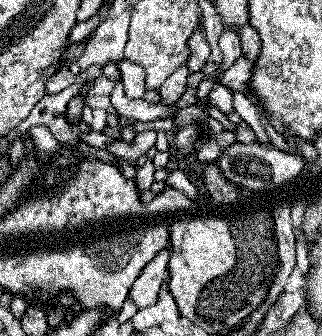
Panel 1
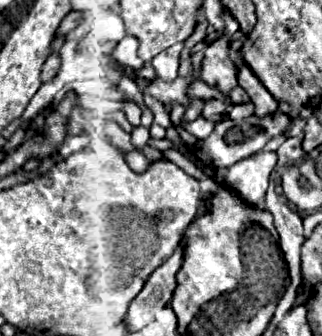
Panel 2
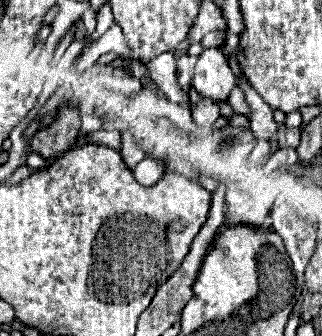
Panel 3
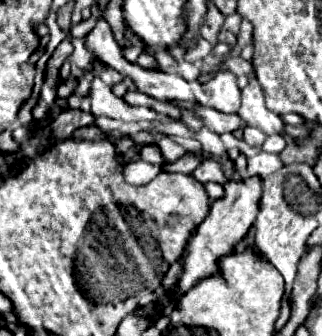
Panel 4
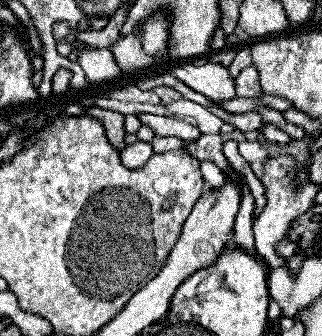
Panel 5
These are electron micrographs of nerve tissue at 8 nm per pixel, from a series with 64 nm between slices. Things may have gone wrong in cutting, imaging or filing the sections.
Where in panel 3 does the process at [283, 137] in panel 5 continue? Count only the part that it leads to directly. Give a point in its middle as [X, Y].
[263, 127]

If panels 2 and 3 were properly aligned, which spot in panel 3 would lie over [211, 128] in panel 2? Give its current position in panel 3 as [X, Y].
[201, 135]

